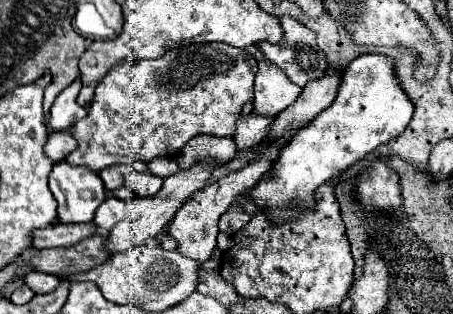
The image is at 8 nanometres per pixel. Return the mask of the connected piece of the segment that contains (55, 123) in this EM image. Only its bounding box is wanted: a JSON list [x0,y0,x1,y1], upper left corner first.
[49,80,85,132]

